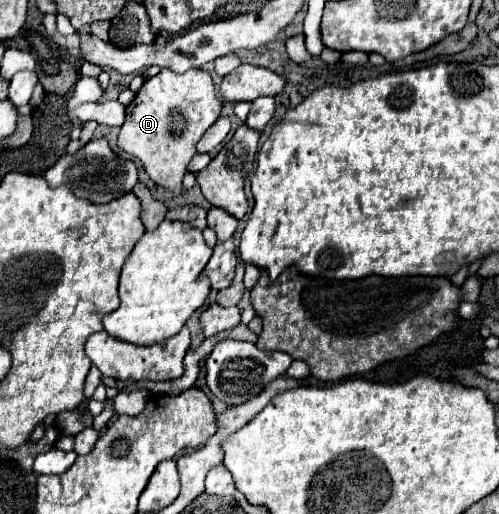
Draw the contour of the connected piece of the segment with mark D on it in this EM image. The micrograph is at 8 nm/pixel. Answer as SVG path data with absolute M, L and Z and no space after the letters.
M194 68L194 70L188 70L184 74L162 70L158 76L148 78L142 84L142 88L136 92L134 100L128 104L126 122L122 124L122 130L118 136L118 146L124 152L138 158L144 164L146 174L158 186L164 186L164 188L172 190L174 194L180 194L182 192L182 178L186 174L186 166L188 166L190 158L196 154L196 144L204 136L204 132L220 118L222 106L224 106L224 102L218 96L214 80L206 70Z

